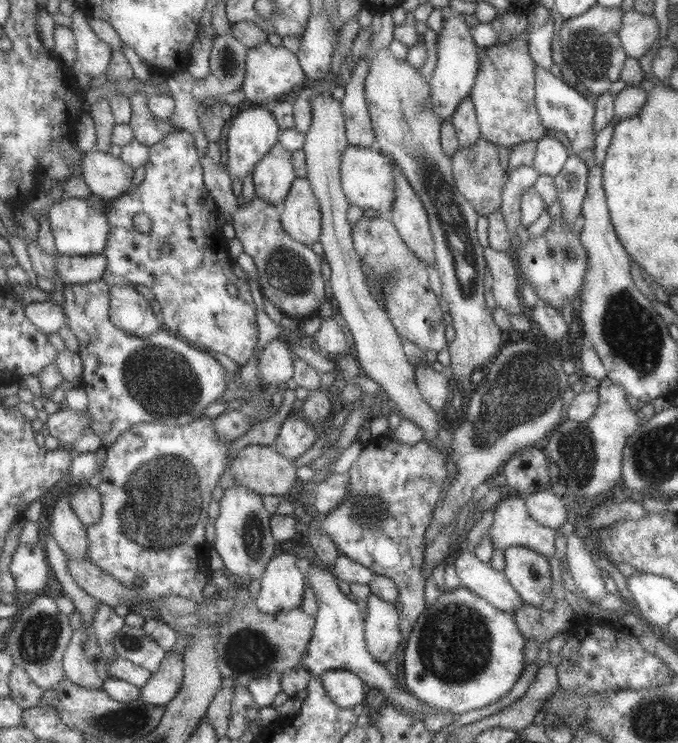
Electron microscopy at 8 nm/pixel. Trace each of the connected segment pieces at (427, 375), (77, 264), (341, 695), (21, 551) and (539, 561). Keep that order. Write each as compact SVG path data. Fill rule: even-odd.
M420 364L417 365L417 381L434 410L442 410L450 394L448 377L444 376L444 372L434 372L431 366Z
M106 253L90 256L57 254L55 257L58 270L64 275L68 285L102 280L109 267L109 257Z
M337 669L326 673L323 680L338 706L353 709L359 704L366 704L370 687L358 674Z
M45 540L37 544L21 543L10 564L16 587L30 594L46 594L50 584L50 566Z
M511 546L505 550L505 563L503 573L514 590L525 603L540 607L544 598L551 595L548 558L524 546Z

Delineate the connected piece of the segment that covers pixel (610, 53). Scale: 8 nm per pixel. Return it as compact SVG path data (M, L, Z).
M596 3L584 14L564 19L560 30L563 55L575 71L578 80L592 94L600 96L610 90L612 82L620 79L621 70L627 59L621 43L620 29L625 11L620 8L606 8Z

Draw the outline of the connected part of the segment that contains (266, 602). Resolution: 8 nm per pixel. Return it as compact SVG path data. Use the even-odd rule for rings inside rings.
M281 552L270 563L262 582L256 606L270 614L291 611L303 606L309 584L308 576L298 566L298 556Z

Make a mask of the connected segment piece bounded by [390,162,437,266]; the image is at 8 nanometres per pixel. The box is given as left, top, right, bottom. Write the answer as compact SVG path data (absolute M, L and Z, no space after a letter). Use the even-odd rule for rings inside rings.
M395 163L396 176L398 176L398 185L396 185L398 201L390 218L396 223L401 236L418 258L426 265L435 266L437 258L434 258L434 230L429 212L425 202L410 183L410 179L400 169L400 164Z

